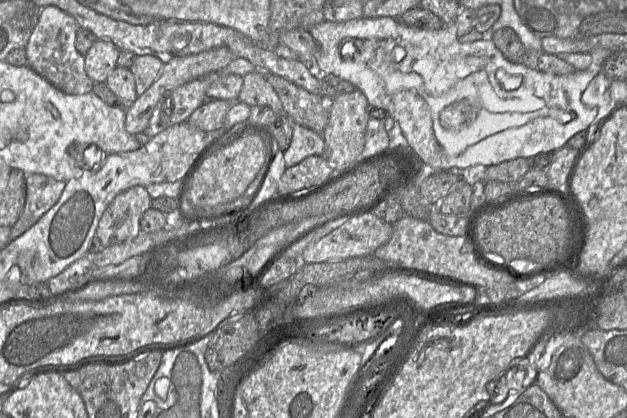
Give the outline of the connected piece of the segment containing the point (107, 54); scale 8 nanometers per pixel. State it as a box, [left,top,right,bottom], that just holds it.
[84,39,120,83]

